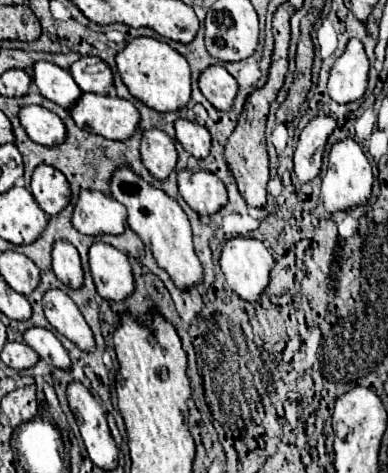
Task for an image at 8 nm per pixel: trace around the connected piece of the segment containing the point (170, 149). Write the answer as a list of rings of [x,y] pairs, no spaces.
[[[158,128],[144,130],[140,154],[142,154],[144,166],[158,180],[164,180],[174,170],[176,158],[178,158],[176,148],[174,148],[174,140]]]

